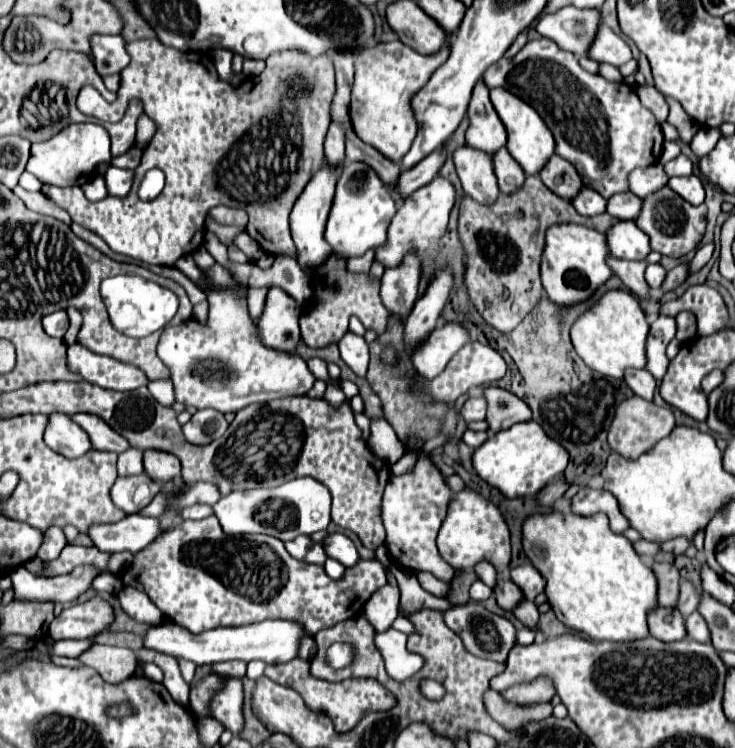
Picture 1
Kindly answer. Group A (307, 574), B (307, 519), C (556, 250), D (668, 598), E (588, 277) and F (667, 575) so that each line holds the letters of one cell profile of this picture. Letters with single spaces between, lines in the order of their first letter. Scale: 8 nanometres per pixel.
A
B
C E
D F

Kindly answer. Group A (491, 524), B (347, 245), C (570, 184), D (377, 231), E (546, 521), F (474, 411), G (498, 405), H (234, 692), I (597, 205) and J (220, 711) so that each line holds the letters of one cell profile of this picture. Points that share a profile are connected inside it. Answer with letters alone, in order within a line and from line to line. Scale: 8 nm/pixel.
A
B D
C
E
F
G
H J
I

